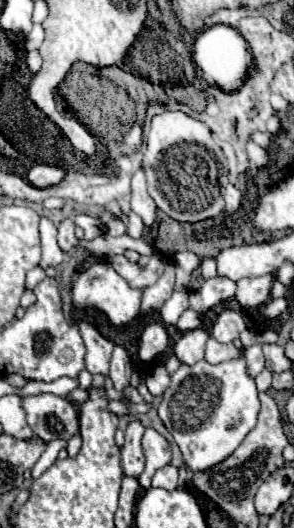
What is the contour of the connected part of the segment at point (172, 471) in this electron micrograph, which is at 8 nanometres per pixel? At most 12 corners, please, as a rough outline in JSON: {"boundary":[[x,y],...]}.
{"boundary":[[166,464],[152,476],[152,486],[178,488],[178,468]]}

